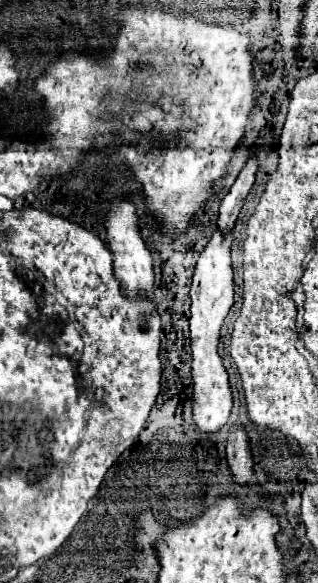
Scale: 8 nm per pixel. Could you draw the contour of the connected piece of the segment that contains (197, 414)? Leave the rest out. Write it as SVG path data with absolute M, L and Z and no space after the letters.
M218 231L208 241L206 249L200 253L196 271L192 277L190 299L192 299L192 317L190 317L190 349L192 349L192 417L198 429L206 435L218 433L230 417L232 411L232 393L228 385L228 373L218 355L218 341L224 317L228 315L234 303L234 283L232 283L232 263L230 263L230 245L232 233L226 237Z

